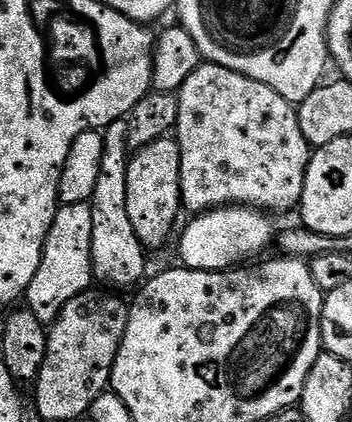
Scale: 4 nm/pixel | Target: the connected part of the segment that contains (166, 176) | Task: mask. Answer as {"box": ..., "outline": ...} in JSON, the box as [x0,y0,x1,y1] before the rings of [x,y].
{"box":[128,138,184,249],"outline":[[[177,138],[161,139],[148,147],[141,148],[138,156],[128,163],[128,217],[132,217],[132,227],[140,237],[142,246],[147,249],[162,247],[170,239],[174,226],[178,223],[178,214],[184,211],[182,201],[182,150]]]}

